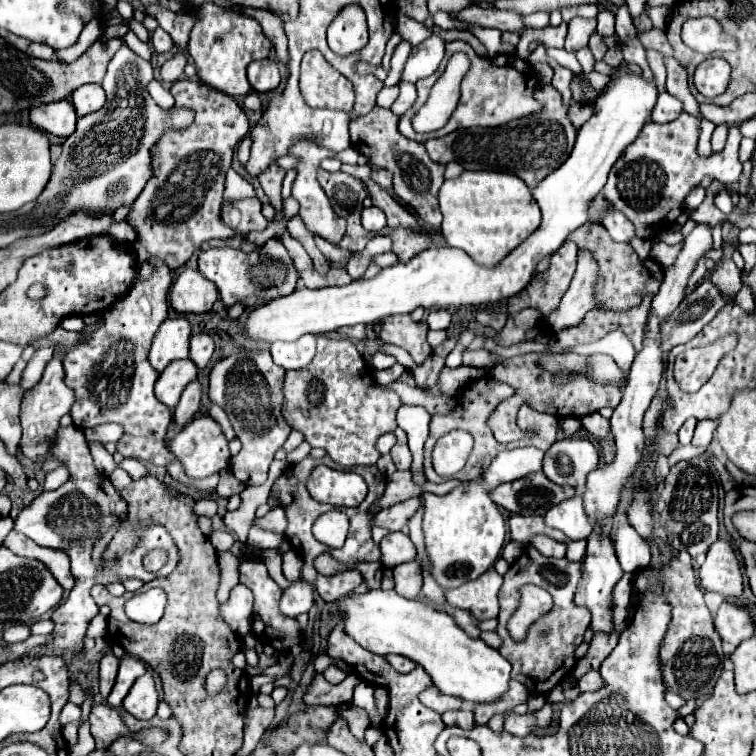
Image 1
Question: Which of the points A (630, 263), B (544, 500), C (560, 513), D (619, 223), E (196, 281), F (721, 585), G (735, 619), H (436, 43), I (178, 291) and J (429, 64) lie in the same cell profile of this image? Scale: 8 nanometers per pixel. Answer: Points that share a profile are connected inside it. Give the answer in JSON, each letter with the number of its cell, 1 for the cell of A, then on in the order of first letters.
{"A":1,"B":2,"C":3,"D":4,"E":5,"F":6,"G":7,"H":8,"I":5,"J":8}

